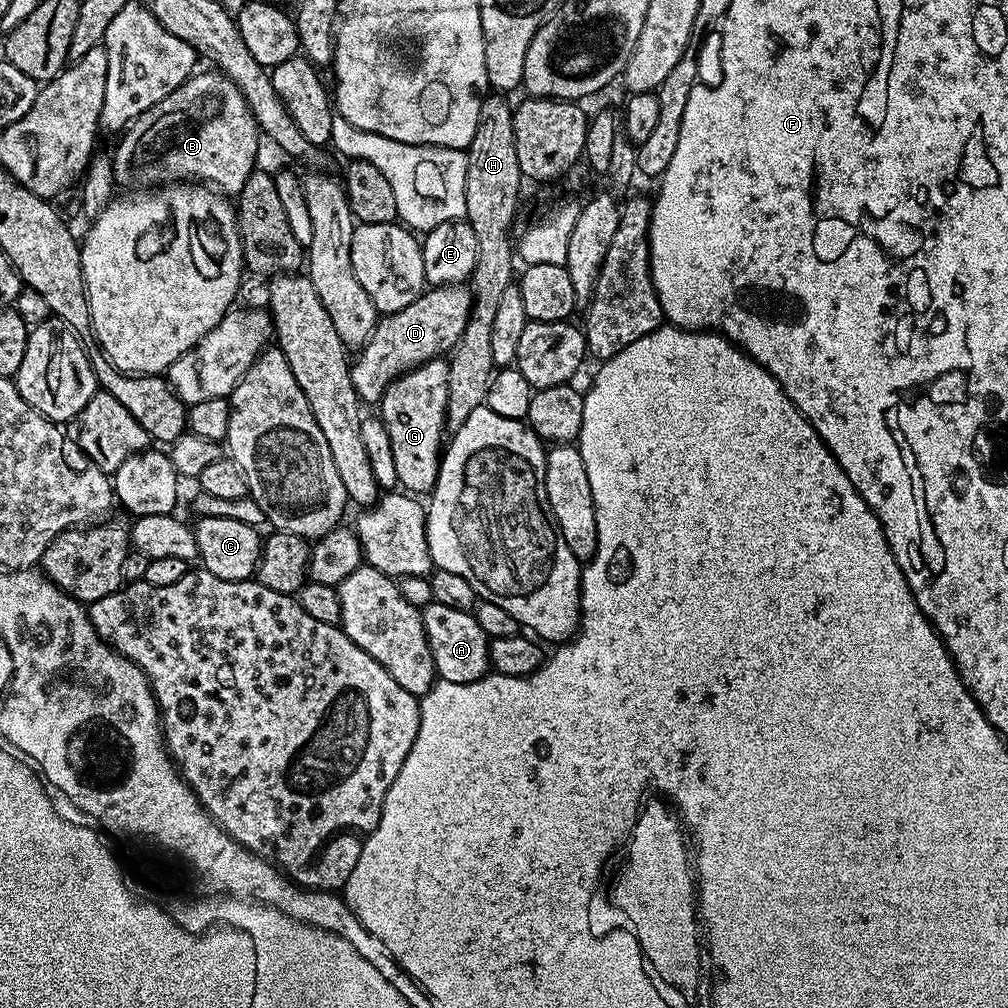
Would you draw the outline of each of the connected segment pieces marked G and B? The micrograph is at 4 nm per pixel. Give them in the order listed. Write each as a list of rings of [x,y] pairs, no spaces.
[[[444,358],[428,360],[392,380],[378,401],[378,415],[390,434],[390,450],[394,450],[394,471],[398,473],[397,485],[409,494],[431,493],[440,473],[442,445],[446,440],[444,419],[446,418],[446,390],[448,389],[448,361]]]
[[[219,70],[208,71],[212,72],[197,71],[189,76],[174,94],[142,113],[119,137],[120,145],[111,158],[114,178],[121,189],[181,178],[215,186],[224,194],[239,194],[246,186],[246,178],[257,167],[256,147],[261,137],[244,136],[246,105],[231,78]]]

